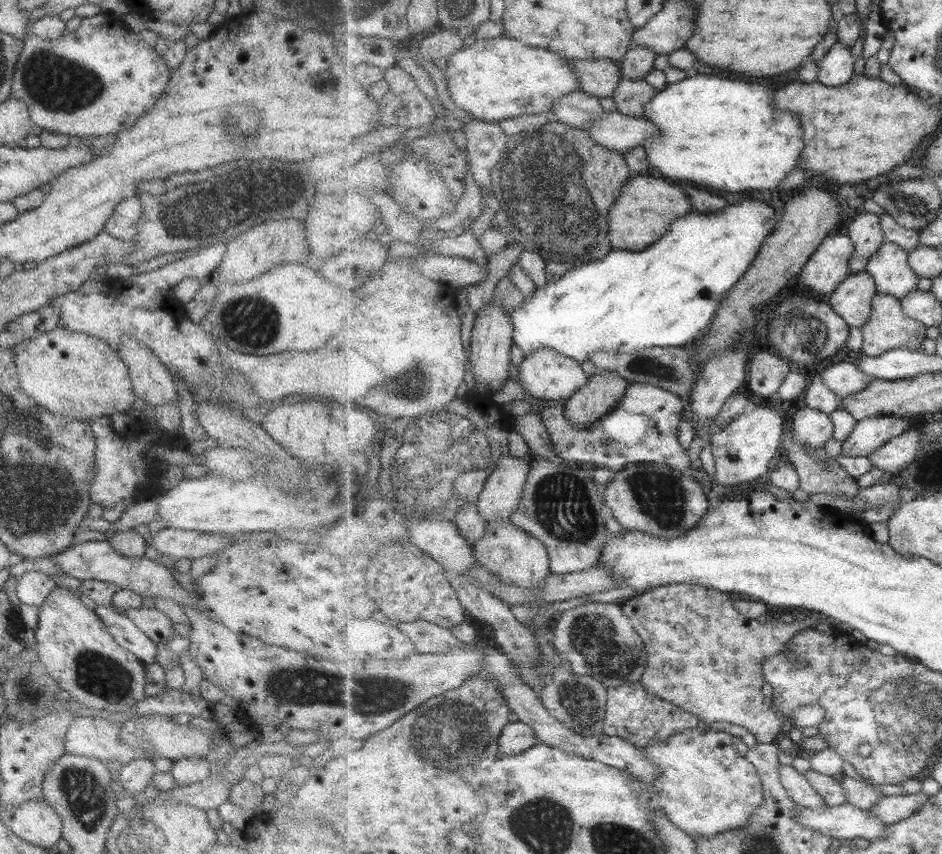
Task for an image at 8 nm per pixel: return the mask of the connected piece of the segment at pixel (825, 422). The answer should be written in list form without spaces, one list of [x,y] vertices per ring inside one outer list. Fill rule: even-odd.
[[[807,404],[794,413],[792,427],[796,439],[808,447],[824,447],[829,438],[834,438],[834,422],[830,414]]]

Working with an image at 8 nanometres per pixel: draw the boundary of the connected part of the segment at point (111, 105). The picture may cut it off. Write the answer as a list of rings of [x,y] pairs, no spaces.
[[[95,15],[82,18],[80,25],[74,31],[69,32],[65,36],[56,38],[54,41],[41,40],[34,34],[28,34],[21,38],[21,49],[19,56],[15,60],[15,69],[13,69],[13,77],[10,87],[10,97],[24,102],[27,105],[27,112],[29,112],[29,120],[31,124],[39,127],[42,131],[55,134],[64,134],[71,137],[82,136],[101,136],[119,135],[121,131],[129,131],[135,122],[143,113],[149,111],[155,104],[155,101],[161,97],[162,92],[165,90],[167,82],[170,78],[169,69],[165,64],[163,58],[155,53],[155,50],[149,44],[143,44],[140,36],[137,33],[129,30],[124,24],[119,26],[115,22],[107,22],[107,18],[102,15]]]

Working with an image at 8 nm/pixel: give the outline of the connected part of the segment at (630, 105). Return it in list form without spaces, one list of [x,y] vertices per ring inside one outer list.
[[[624,78],[613,98],[616,110],[631,117],[643,117],[648,101],[659,95],[662,90],[664,89],[653,88],[641,80]]]

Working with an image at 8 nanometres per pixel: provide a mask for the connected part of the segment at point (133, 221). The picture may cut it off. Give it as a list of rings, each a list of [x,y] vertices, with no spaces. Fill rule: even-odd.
[[[138,194],[129,196],[113,207],[109,218],[103,225],[103,231],[119,240],[134,239],[137,232],[137,223],[143,209]]]

